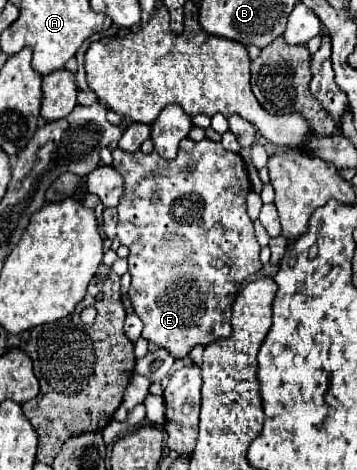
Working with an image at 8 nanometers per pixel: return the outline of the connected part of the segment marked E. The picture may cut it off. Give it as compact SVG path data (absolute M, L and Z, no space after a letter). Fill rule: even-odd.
M188 137L182 139L174 161L162 159L156 151L148 155L136 151L130 155L116 149L112 151L112 157L116 171L124 177L124 195L118 203L118 239L130 251L128 271L132 275L132 287L128 297L134 305L134 313L144 323L142 337L168 349L176 357L186 357L194 345L208 345L230 335L230 315L238 285L262 269L258 259L260 245L256 243L252 219L246 211L250 179L242 157L226 151L222 143L214 143L208 137L202 141L192 141ZM122 201L130 213L128 217L138 219L138 227L122 227ZM202 215L204 243L178 243L186 241L186 227L196 227L196 219Z

